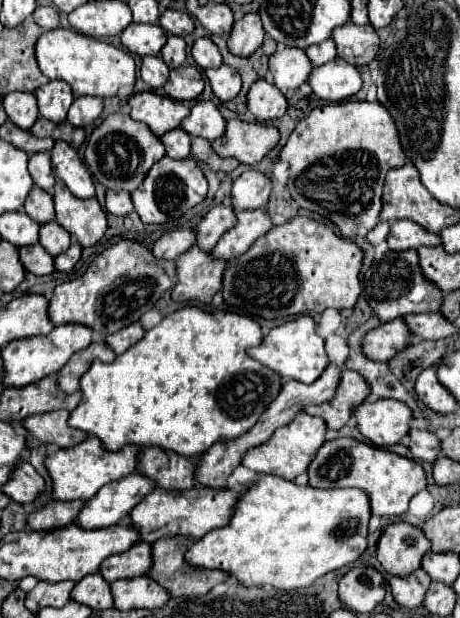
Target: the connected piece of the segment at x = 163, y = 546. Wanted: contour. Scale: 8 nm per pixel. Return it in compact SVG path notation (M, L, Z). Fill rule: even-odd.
M162 538L152 544L152 566L148 570L148 576L156 580L160 586L164 586L170 594L170 598L186 598L186 596L204 596L208 594L216 584L226 582L228 574L218 570L206 570L206 568L192 568L186 564L184 554L190 546L188 538Z

